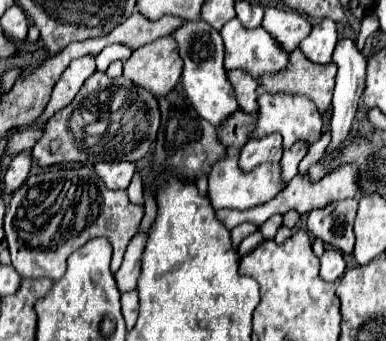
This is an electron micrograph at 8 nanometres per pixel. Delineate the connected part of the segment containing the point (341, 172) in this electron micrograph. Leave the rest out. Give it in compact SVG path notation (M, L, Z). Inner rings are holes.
M345 164L341 166L339 170L327 174L325 178L321 178L319 182L311 182L309 174L297 174L283 192L279 192L271 202L267 204L261 204L261 206L255 206L251 210L217 210L217 218L231 230L235 228L237 224L241 222L251 222L255 226L261 226L267 218L271 218L273 214L287 214L289 210L295 210L299 214L307 214L311 210L319 210L319 208L325 208L327 204L331 202L339 202L339 200L345 200L345 198L353 198L359 194L359 186L357 186L357 168L353 164Z

